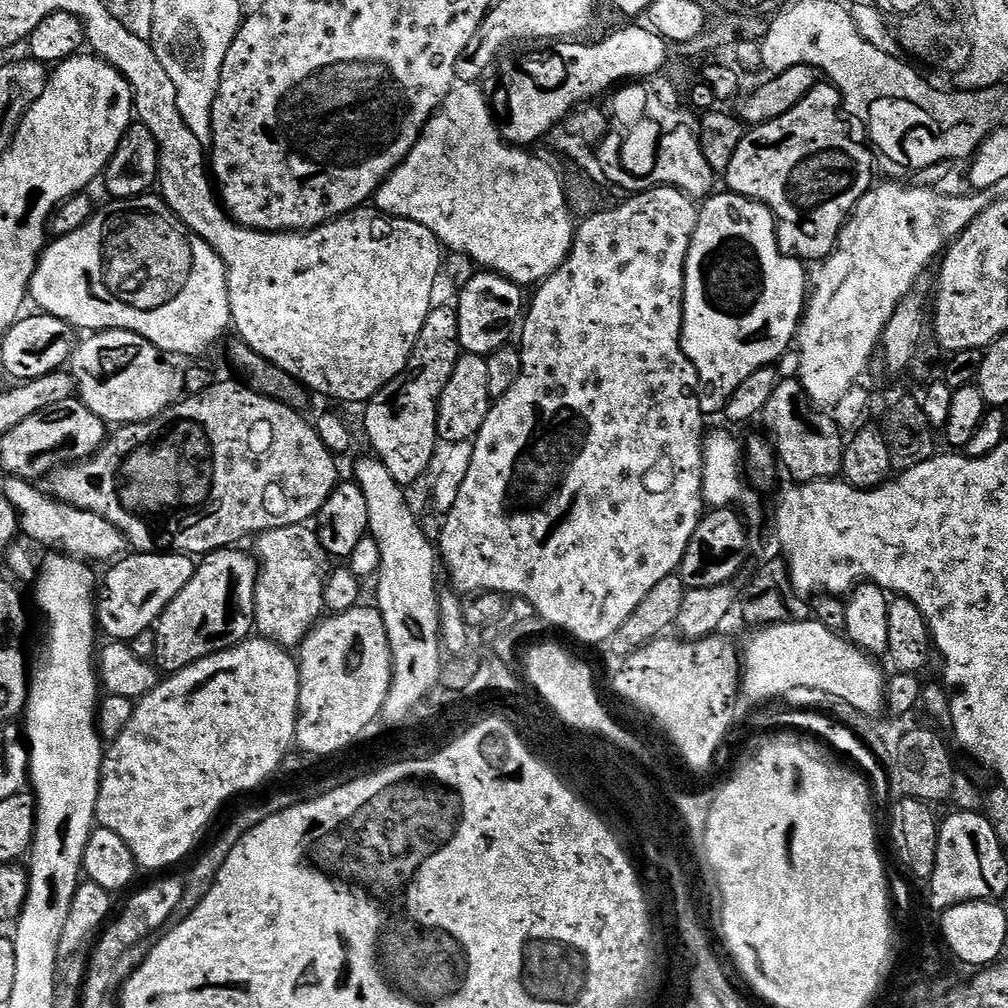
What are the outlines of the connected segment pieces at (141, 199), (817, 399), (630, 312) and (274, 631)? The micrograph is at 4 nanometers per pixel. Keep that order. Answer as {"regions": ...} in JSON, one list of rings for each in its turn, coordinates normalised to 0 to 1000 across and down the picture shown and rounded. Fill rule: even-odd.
{"regions":[[[[146,192],[133,195],[129,198],[116,198],[107,200],[103,210],[91,214],[80,226],[64,232],[61,238],[53,237],[44,247],[40,256],[40,263],[36,265],[36,271],[32,277],[30,287],[31,301],[36,301],[41,311],[48,311],[54,315],[62,316],[71,321],[76,327],[88,325],[88,330],[106,329],[135,329],[141,335],[145,335],[161,351],[171,353],[202,353],[225,329],[230,325],[230,309],[228,308],[228,292],[226,291],[226,270],[222,267],[222,261],[217,252],[203,240],[196,232],[188,229],[184,222],[167,206],[162,197],[155,192]]],[[[877,183],[874,187],[872,184],[853,197],[847,213],[837,223],[829,249],[816,259],[817,271],[814,272],[813,279],[811,282],[809,279],[804,301],[792,326],[792,376],[794,382],[802,388],[803,395],[818,407],[825,407],[853,377],[852,373],[860,367],[865,352],[868,349],[870,352],[874,344],[880,321],[887,315],[893,302],[908,287],[909,279],[921,270],[921,261],[929,253],[932,255],[953,230],[957,230],[982,201],[981,195],[976,192],[939,194],[937,188],[930,188],[928,186],[902,183]]],[[[640,187],[637,190],[624,193],[620,202],[615,202],[612,206],[606,204],[600,205],[598,209],[591,210],[582,216],[574,219],[571,228],[571,238],[567,241],[565,252],[562,260],[555,268],[543,278],[539,279],[531,287],[532,295],[527,295],[526,301],[522,306],[522,313],[518,322],[518,328],[514,333],[514,344],[516,354],[518,355],[518,371],[514,371],[514,379],[506,383],[497,397],[489,400],[488,406],[482,411],[482,419],[478,419],[478,427],[474,427],[472,436],[467,438],[469,442],[469,454],[466,459],[466,466],[463,467],[462,476],[458,479],[458,486],[455,487],[454,498],[450,504],[439,513],[440,525],[437,528],[435,535],[435,548],[438,553],[438,560],[448,566],[447,582],[456,589],[468,587],[467,589],[477,589],[483,587],[495,587],[501,593],[516,592],[525,595],[532,602],[533,612],[544,619],[549,619],[552,623],[557,623],[560,627],[564,627],[571,635],[576,635],[579,639],[595,639],[603,637],[607,631],[618,621],[618,618],[625,613],[633,601],[645,589],[645,585],[661,573],[663,570],[670,568],[678,557],[678,551],[681,550],[681,544],[685,541],[686,532],[692,523],[695,513],[700,508],[698,498],[698,434],[700,424],[698,425],[698,409],[696,404],[696,386],[694,383],[694,372],[690,370],[690,365],[685,359],[685,355],[679,349],[679,269],[681,268],[683,249],[688,236],[690,221],[694,215],[692,202],[688,195],[682,194],[677,188],[672,187]]],[[[306,520],[280,522],[280,526],[261,528],[259,532],[253,533],[252,540],[254,540],[252,552],[256,557],[253,626],[277,643],[297,644],[323,607],[321,582],[325,580],[327,570],[326,550],[319,542],[316,527]]]]}

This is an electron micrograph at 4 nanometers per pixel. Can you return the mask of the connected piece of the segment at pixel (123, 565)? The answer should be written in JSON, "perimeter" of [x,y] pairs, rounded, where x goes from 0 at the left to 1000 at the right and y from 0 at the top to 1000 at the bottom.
{"perimeter":[[[141,548],[124,551],[116,555],[107,564],[109,565],[104,569],[103,575],[101,571],[101,586],[97,591],[97,615],[101,620],[102,630],[104,627],[107,633],[115,637],[135,637],[131,635],[137,634],[147,622],[148,626],[158,616],[160,609],[177,593],[179,586],[187,580],[190,570],[194,568],[195,561],[191,553],[182,550]]]}

